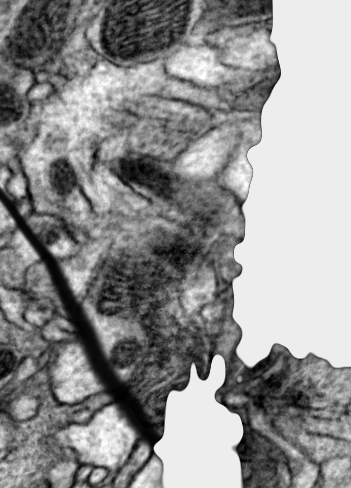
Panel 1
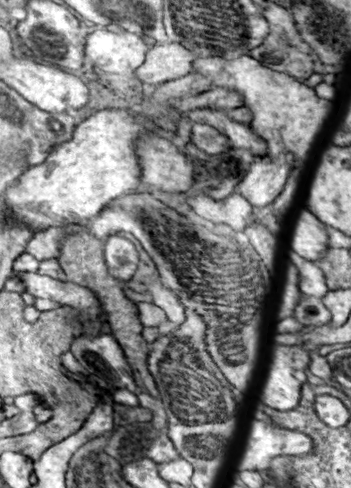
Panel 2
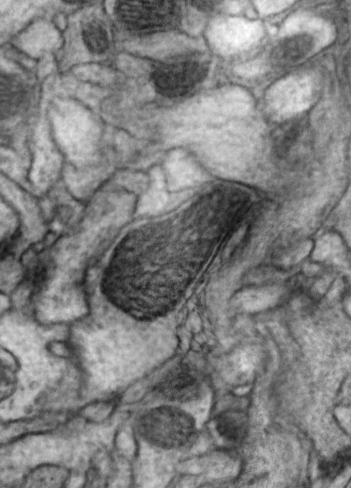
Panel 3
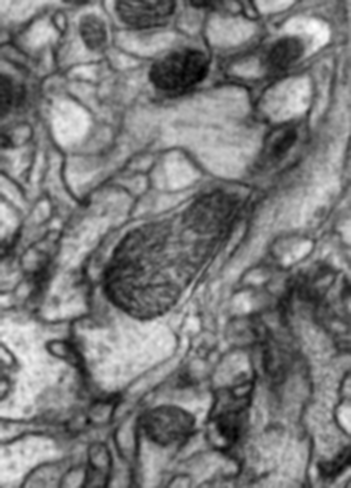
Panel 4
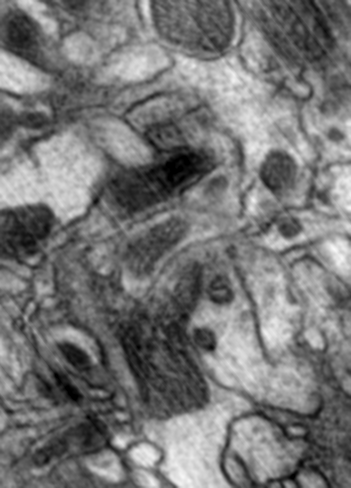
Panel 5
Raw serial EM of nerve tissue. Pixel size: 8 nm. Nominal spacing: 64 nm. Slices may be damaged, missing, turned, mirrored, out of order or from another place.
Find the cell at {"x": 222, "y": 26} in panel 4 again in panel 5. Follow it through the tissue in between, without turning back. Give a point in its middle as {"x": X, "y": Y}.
{"x": 81, "y": 51}

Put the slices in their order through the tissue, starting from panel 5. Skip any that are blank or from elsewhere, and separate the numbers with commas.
5, 1, 2, 3, 4

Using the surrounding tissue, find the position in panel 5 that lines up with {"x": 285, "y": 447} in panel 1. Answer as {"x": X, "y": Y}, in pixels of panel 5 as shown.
{"x": 50, "y": 439}

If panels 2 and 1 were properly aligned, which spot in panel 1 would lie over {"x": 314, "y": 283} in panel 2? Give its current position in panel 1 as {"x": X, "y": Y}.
{"x": 33, "y": 281}

